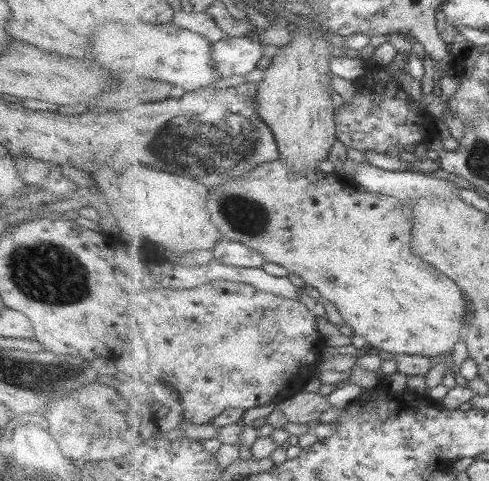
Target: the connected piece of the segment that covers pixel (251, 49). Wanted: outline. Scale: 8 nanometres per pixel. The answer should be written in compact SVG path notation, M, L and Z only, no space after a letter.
M250 34L212 43L213 67L217 76L228 78L254 72L261 61L263 46L258 39L252 40Z

